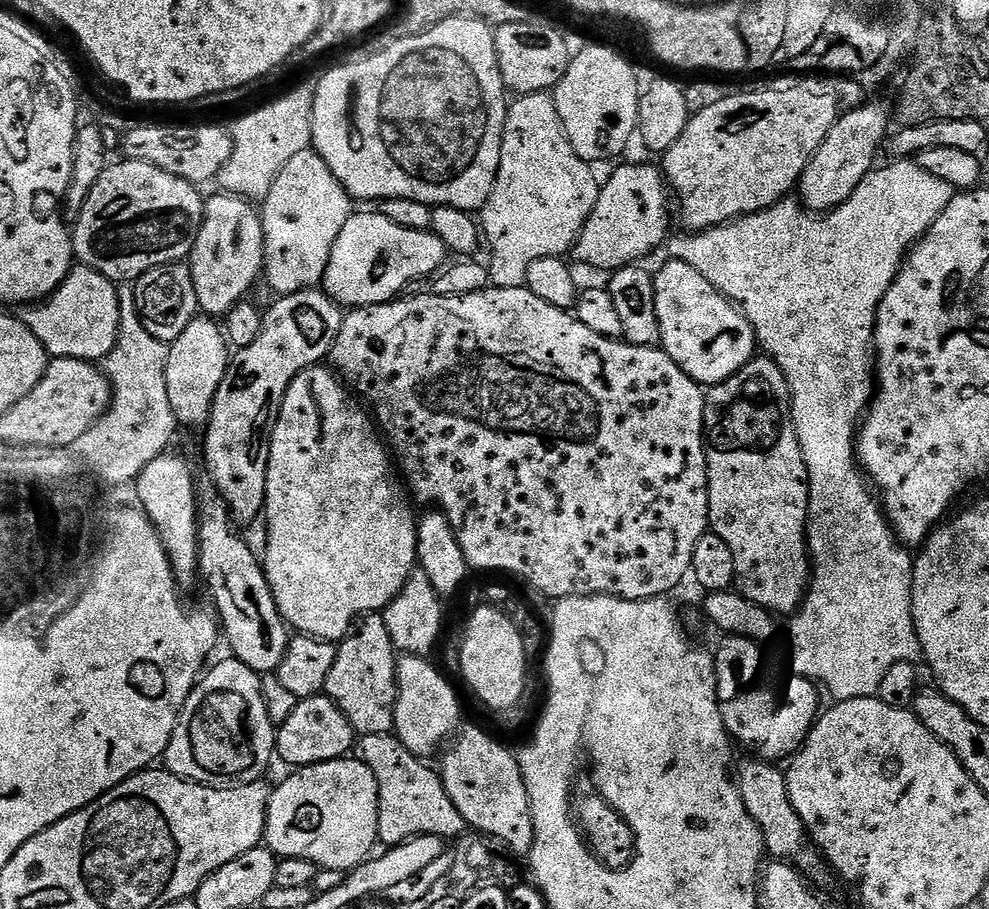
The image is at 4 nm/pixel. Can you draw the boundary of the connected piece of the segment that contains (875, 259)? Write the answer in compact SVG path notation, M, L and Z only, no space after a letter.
M900 158L896 164L888 164L885 168L873 167L866 178L842 202L842 206L823 214L813 214L796 198L779 200L772 208L761 212L752 212L749 216L739 216L726 224L719 224L716 228L708 228L705 232L692 232L688 236L673 235L667 241L667 259L681 260L686 266L694 266L714 290L721 292L726 299L731 300L740 312L750 322L756 335L759 351L767 355L782 370L792 395L792 421L794 430L798 434L798 446L802 450L802 458L806 462L808 471L808 526L806 539L808 541L808 555L810 557L810 583L804 597L804 603L796 609L791 617L792 625L788 628L788 640L792 643L792 668L795 675L815 682L825 693L832 695L833 701L849 700L850 698L866 698L877 691L886 670L894 666L894 662L916 662L921 659L920 639L916 633L916 623L912 617L912 565L914 556L905 545L896 539L892 525L885 516L883 507L874 495L869 481L866 479L856 459L856 437L862 423L862 417L867 413L869 403L874 395L874 361L876 358L876 315L882 298L886 298L886 290L890 290L896 281L896 275L904 264L904 258L912 248L930 230L930 226L950 206L954 190L942 178L934 178L934 174L926 174L919 163L908 158Z

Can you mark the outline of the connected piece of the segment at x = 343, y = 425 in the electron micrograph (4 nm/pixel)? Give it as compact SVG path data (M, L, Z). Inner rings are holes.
M317 366L297 374L294 382L290 382L290 390L286 390L286 398L282 402L276 424L272 428L268 477L266 478L266 494L264 495L262 513L263 519L268 519L268 545L265 546L264 552L262 551L262 563L266 578L270 582L270 590L274 594L274 602L284 616L284 621L288 623L289 629L305 636L313 636L316 640L339 642L353 631L354 621L357 618L363 617L365 614L383 613L389 602L400 593L402 586L408 581L408 575L417 567L416 525L418 516L417 513L412 513L412 508L408 505L409 493L402 487L401 481L394 471L389 449L386 447L373 417L365 411L361 401L354 398L353 393L327 367L325 368Z

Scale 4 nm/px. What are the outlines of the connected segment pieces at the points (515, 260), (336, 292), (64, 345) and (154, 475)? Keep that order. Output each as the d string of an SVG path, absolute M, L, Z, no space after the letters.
M535 92L529 96L516 96L508 105L508 117L502 134L502 154L494 190L478 216L486 248L492 251L490 282L495 288L516 289L525 285L526 270L530 262L551 256L563 257L573 251L576 239L590 218L598 202L602 184L592 173L593 165L584 160L570 146L558 118L555 99L548 92Z
M357 211L342 226L324 271L322 291L345 309L365 308L397 299L408 282L431 278L445 267L450 253L433 232L406 230L380 211Z
M81 264L75 265L71 271L68 272L67 278L61 282L58 286L58 290L53 292L47 300L29 304L23 309L23 312L22 319L24 324L34 334L34 338L38 338L38 342L42 342L42 346L47 350L49 357L52 358L74 358L75 360L86 360L89 362L103 361L104 357L110 354L112 347L116 345L116 337L120 335L120 293L117 285L113 283L113 281L106 279L101 272Z
M175 450L163 452L134 482L139 507L156 528L162 546L172 564L177 585L197 583L200 570L200 543L196 526L198 499L196 484L192 481L192 468Z

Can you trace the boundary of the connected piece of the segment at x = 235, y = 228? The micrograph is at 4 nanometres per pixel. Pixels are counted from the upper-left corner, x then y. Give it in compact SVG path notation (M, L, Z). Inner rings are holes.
M219 195L207 197L204 221L190 257L199 311L213 318L227 316L235 304L249 295L264 270L264 221L257 205L243 196Z

